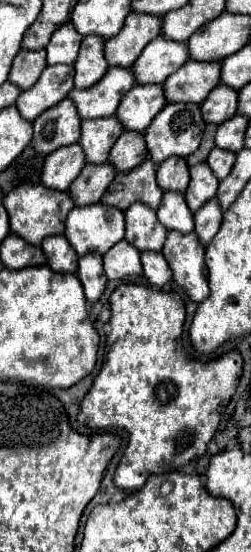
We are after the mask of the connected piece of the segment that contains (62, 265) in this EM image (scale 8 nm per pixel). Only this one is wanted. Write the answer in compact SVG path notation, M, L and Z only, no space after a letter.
M54 235L54 237L46 237L42 241L42 249L46 253L48 265L58 271L58 273L74 273L78 267L78 255L72 249L72 245L68 243L68 239L64 239L64 235Z

